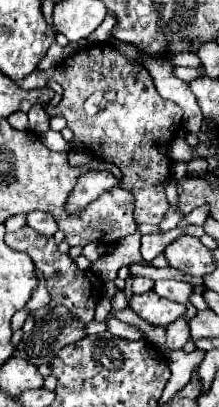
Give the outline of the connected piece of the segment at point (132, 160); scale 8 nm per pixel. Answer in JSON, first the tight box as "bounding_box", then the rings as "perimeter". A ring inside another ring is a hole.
{"bounding_box":[17,42,183,224],"perimeter":[[[105,42],[83,46],[75,56],[63,60],[51,70],[35,70],[27,78],[17,80],[17,86],[27,88],[27,90],[45,88],[49,80],[61,84],[63,96],[57,106],[43,104],[45,112],[51,118],[63,116],[67,120],[67,126],[73,130],[75,140],[83,142],[95,156],[107,162],[113,162],[121,168],[123,172],[121,186],[125,186],[129,192],[135,194],[135,222],[137,224],[159,224],[169,208],[169,202],[165,198],[165,182],[171,176],[171,160],[167,156],[165,144],[171,144],[175,130],[179,130],[181,120],[183,120],[183,110],[177,104],[163,100],[159,96],[149,72],[139,62],[123,56],[111,44],[105,44]]]}

